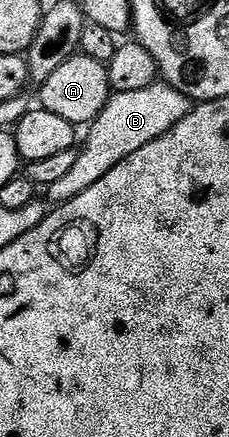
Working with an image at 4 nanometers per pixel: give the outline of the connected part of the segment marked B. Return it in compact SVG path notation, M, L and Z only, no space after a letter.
M165 83L149 85L144 87L144 91L114 93L104 111L100 111L97 119L90 122L90 134L83 145L81 142L72 171L68 171L64 179L48 187L48 193L54 200L53 204L63 205L65 201L76 199L76 195L84 195L84 191L88 191L92 183L100 183L100 179L104 179L104 175L108 175L108 171L112 171L116 163L128 159L132 151L148 147L148 143L160 139L160 135L164 135L173 125L180 123L180 119L184 119L184 115L188 115L191 108L192 102L189 97Z

